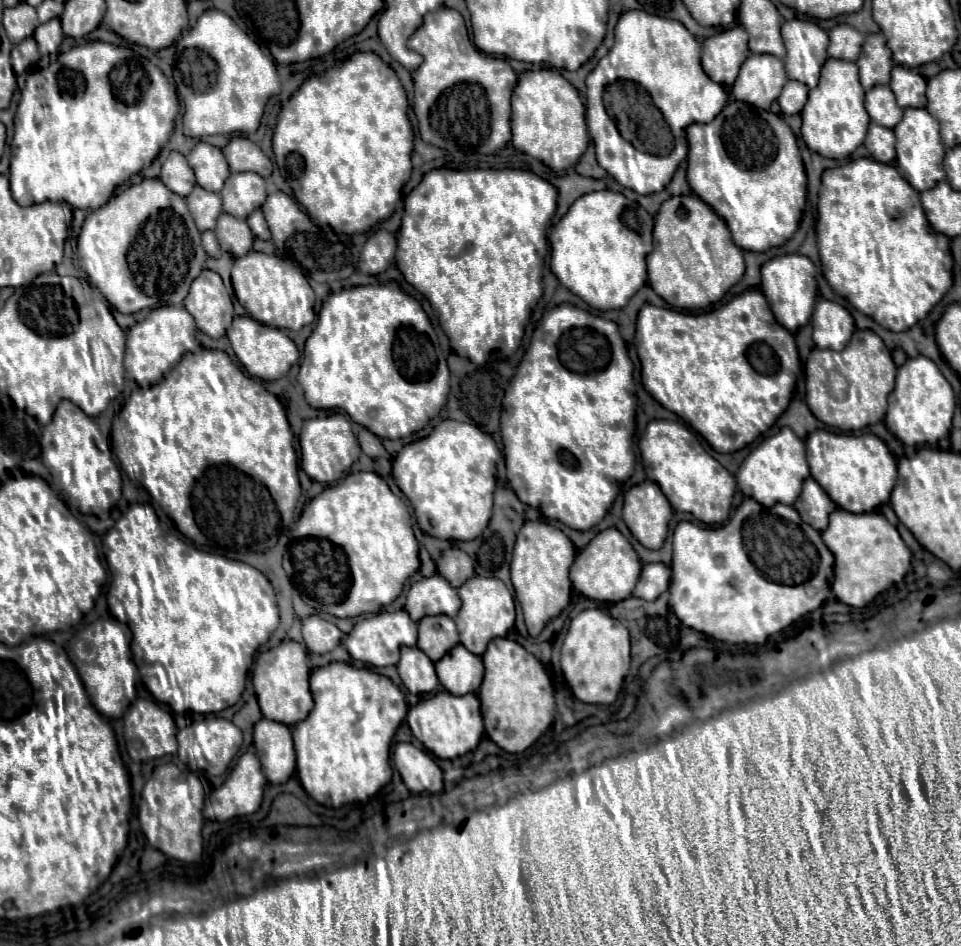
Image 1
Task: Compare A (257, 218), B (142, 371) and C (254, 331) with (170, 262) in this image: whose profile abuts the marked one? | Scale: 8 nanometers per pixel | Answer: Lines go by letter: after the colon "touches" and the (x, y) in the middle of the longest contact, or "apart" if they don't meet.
A: apart
B: touches (171, 305)
C: apart

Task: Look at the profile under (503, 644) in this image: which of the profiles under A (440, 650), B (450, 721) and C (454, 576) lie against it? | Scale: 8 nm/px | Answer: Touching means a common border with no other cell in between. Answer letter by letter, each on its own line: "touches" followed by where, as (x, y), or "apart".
A: apart
B: touches (481, 713)
C: apart

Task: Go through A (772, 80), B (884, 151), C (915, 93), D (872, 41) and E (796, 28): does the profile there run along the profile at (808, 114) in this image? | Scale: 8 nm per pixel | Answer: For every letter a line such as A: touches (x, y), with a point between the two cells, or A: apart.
A: apart
B: touches (866, 133)
C: apart
D: touches (859, 77)
E: touches (819, 74)

